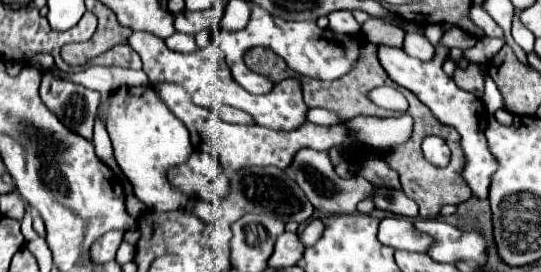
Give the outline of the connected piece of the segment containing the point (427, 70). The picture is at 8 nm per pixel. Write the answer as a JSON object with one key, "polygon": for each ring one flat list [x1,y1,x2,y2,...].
{"polygon":[[436,24,426,26,426,36,436,48,436,54,434,54,434,58,430,62,416,60,416,58,408,56,402,48,392,48,392,46,380,44,378,46,380,64,386,70,386,74,392,78,392,82,396,82,398,86,408,88,410,92,414,92,418,96,418,100,422,104,426,104,442,124,448,124,448,126,458,130,458,134,462,136,462,148,464,148,464,154,466,154,464,180,472,188,472,194,476,194,478,198,488,198,488,186,490,186,490,178,492,178,492,174,496,170,496,160,490,154,486,138,484,138,486,108,484,108,484,104,482,104,482,100,478,96,458,88,454,84,454,80,450,76,446,76,446,72,442,70,442,64,448,60,448,52,450,52,446,46,440,44,442,26,436,26]]}

